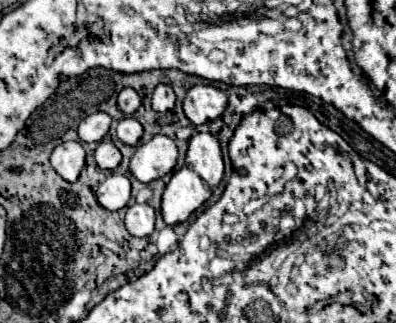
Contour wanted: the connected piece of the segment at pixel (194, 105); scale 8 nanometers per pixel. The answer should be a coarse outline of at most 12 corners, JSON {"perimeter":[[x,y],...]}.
{"perimeter":[[192,86],[184,114],[192,124],[222,116],[228,96],[214,86]]}

